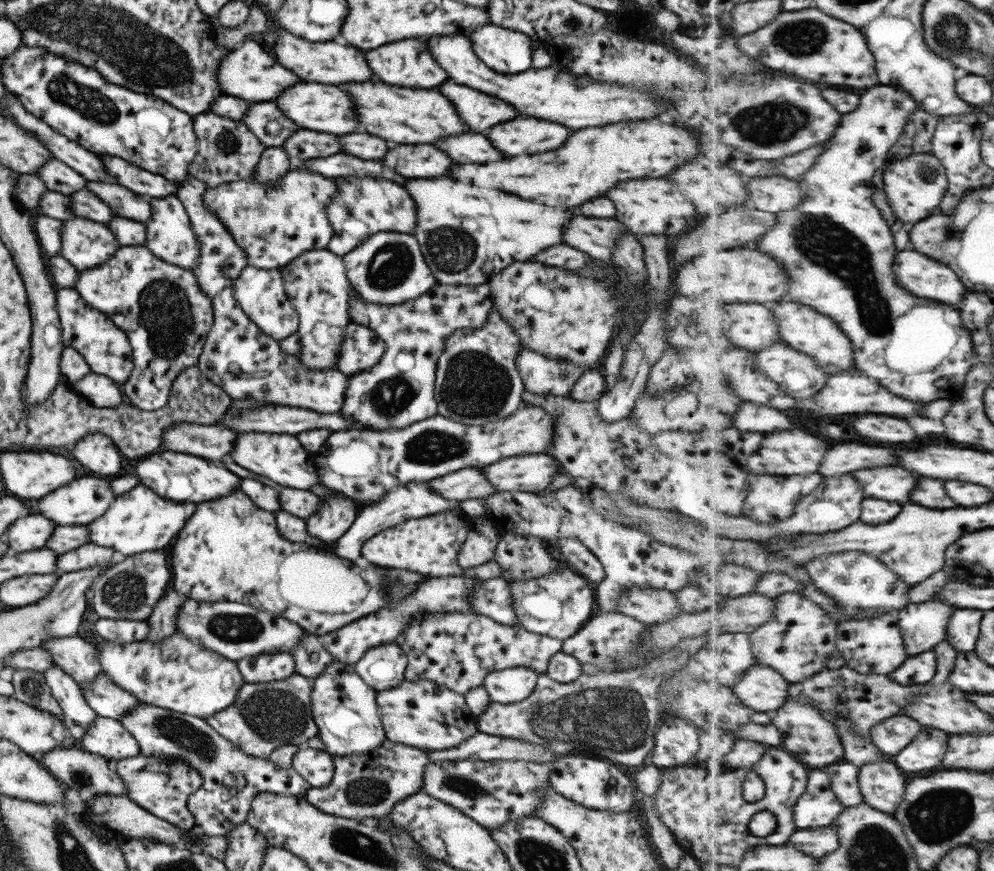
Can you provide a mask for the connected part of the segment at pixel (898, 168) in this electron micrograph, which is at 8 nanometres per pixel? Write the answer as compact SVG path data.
M920 153L890 163L884 172L885 189L896 215L902 221L916 224L942 208L950 190L948 170L941 158L933 153Z

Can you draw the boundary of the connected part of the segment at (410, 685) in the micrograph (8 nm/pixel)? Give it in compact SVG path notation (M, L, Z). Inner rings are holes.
M405 678L396 687L378 691L376 693L376 704L378 704L378 713L380 714L385 736L392 743L412 746L424 751L449 750L456 749L462 745L462 742L479 732L480 721L471 714L464 695L426 679L411 681Z

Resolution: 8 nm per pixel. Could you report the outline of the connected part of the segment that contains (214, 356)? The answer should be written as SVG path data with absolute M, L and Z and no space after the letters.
M234 285L226 286L211 298L213 307L213 325L207 334L197 368L217 386L222 387L232 400L254 397L260 403L272 406L291 406L304 408L318 413L336 413L344 406L349 376L337 369L330 371L306 371L297 355L284 354L282 342L264 334L258 326L237 306L234 299Z

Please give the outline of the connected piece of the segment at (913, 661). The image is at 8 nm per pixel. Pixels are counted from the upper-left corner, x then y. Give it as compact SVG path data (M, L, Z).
M935 651L910 657L898 670L893 672L894 680L907 687L927 685L938 673L939 662Z

